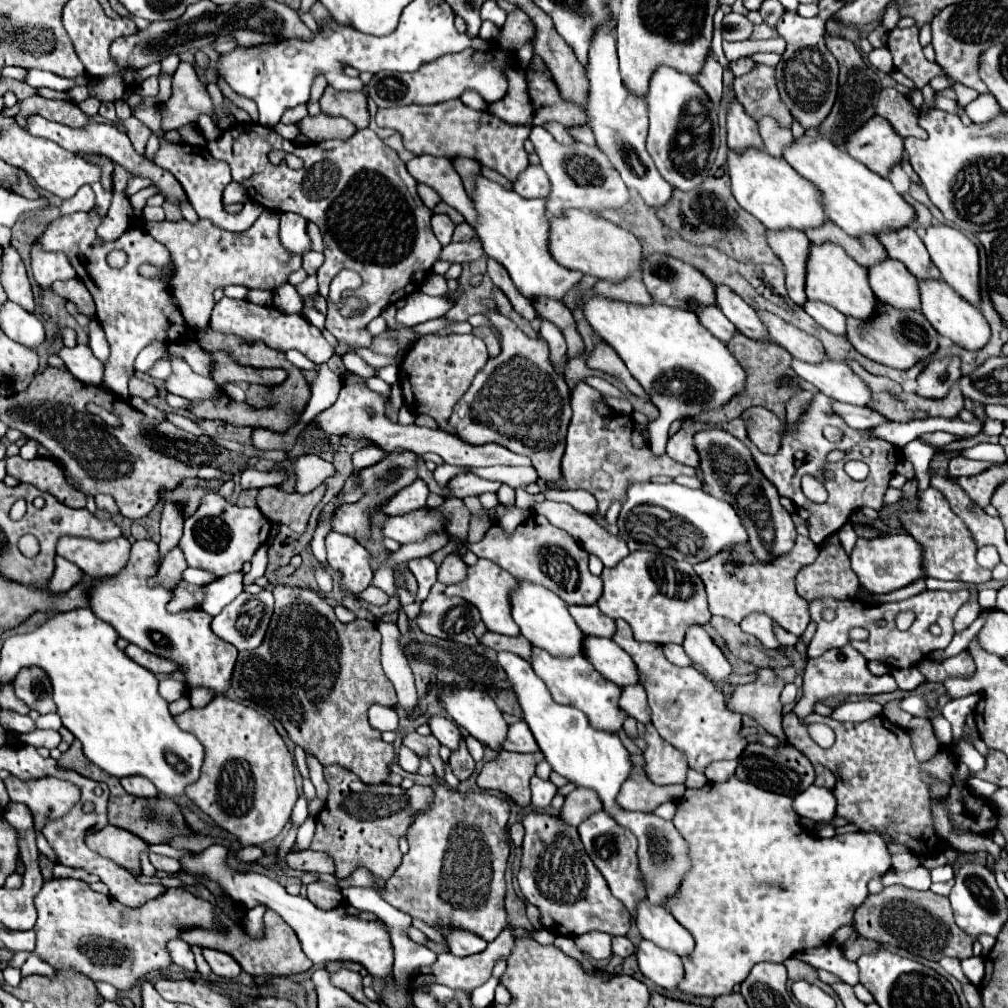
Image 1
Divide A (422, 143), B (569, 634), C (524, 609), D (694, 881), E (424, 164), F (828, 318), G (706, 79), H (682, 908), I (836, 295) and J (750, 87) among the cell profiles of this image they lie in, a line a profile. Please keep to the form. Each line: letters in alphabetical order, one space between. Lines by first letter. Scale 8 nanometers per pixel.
A
B C
D H
E
F
G
I
J

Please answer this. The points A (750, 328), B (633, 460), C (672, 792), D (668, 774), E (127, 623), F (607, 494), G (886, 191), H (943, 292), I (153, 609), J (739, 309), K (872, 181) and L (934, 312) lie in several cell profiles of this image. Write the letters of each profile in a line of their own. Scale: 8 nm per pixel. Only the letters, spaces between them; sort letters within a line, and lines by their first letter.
A J
B F
C
D
E I
G K
H L

